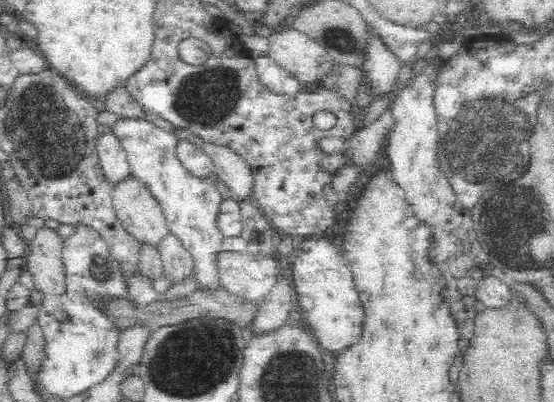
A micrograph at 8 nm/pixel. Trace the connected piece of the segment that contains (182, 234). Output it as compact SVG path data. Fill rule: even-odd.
M118 120L113 127L114 136L126 154L131 177L138 183L152 201L159 206L169 233L179 242L192 259L192 274L196 291L214 295L223 287L219 276L219 253L221 253L221 230L216 224L216 213L221 196L216 184L209 178L191 175L178 160L177 136L148 121Z

